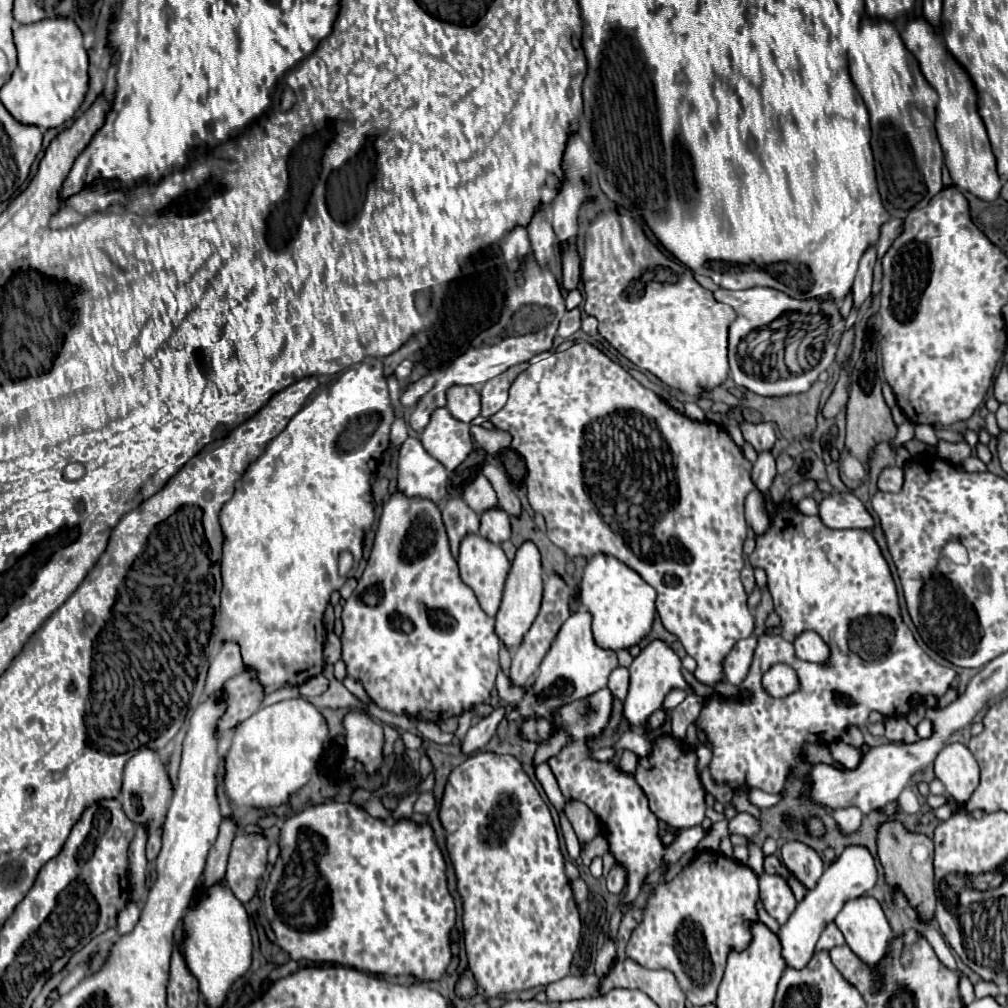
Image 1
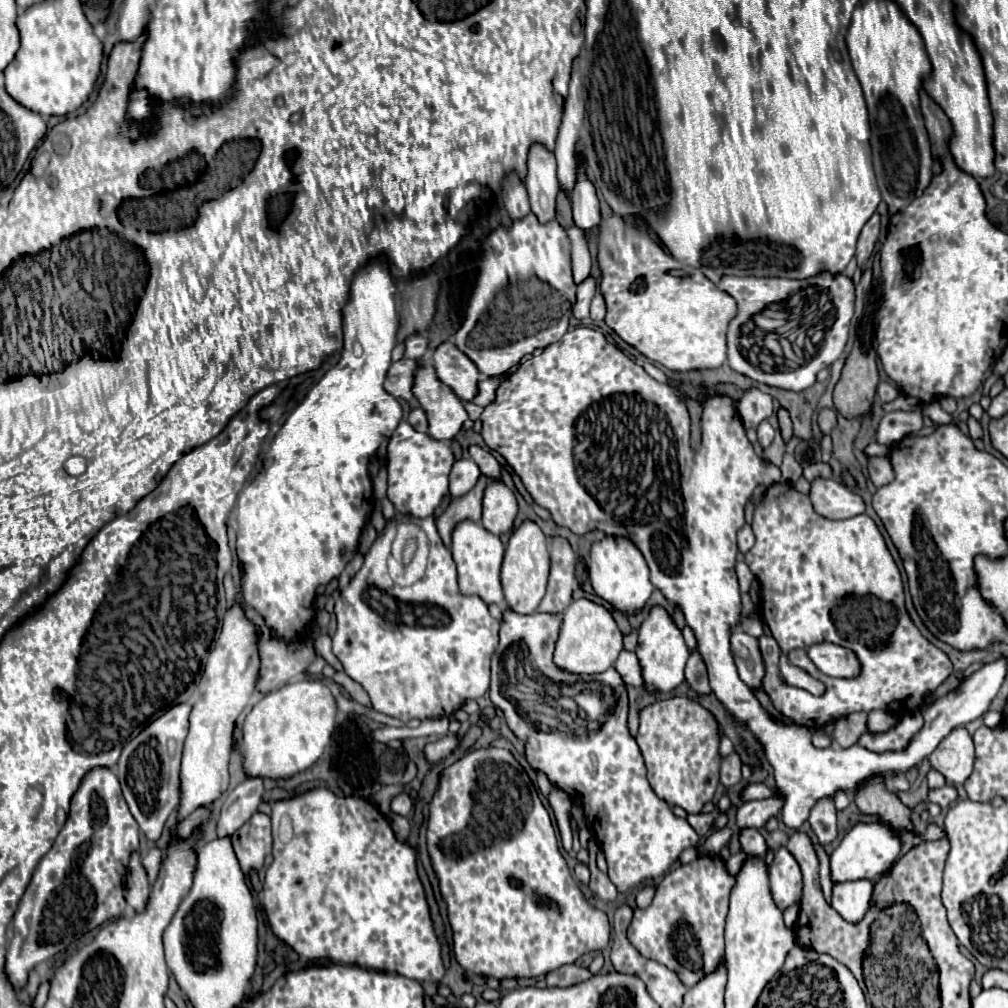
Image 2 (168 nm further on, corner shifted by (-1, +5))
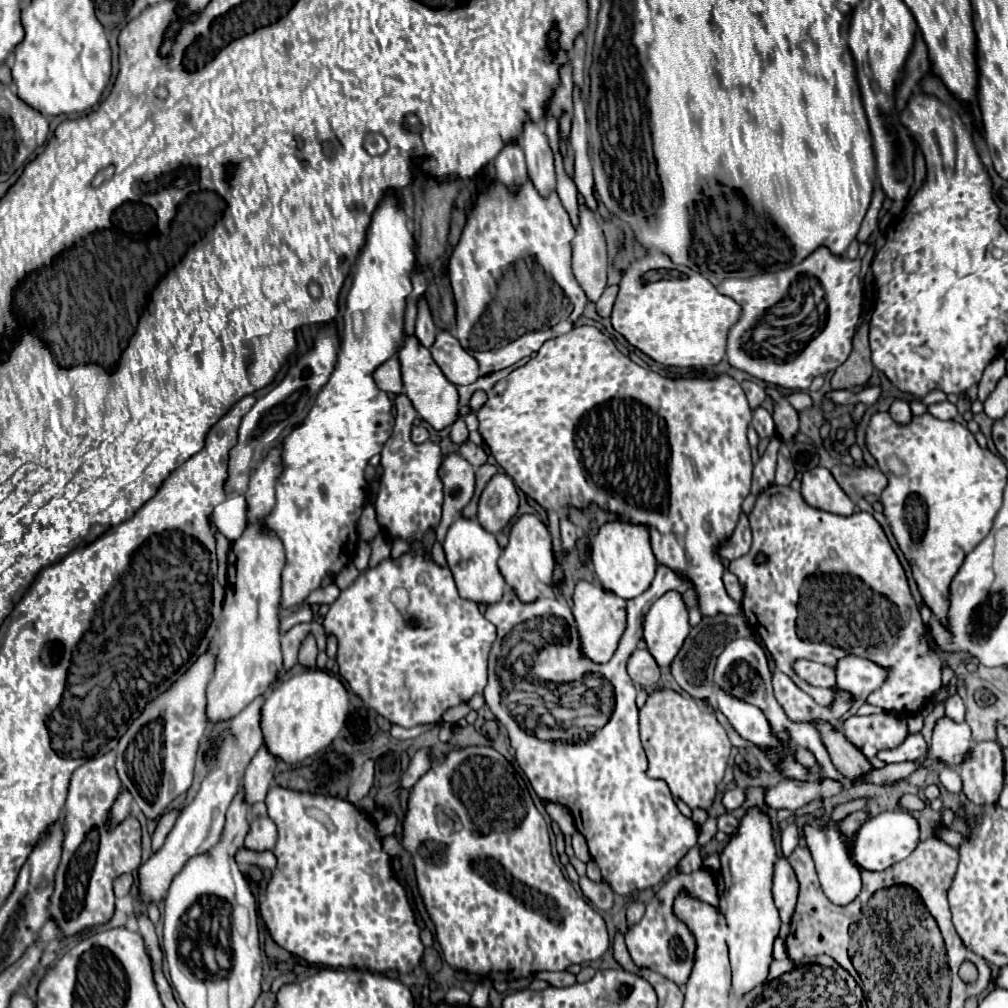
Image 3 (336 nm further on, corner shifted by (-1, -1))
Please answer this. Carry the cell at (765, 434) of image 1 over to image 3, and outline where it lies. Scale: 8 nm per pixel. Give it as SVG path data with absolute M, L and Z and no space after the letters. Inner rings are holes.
M744 380L744 382L742 382L742 388L744 388L744 392L746 392L746 398L748 398L748 404L750 404L752 410L756 410L758 406L762 406L762 402L766 400L766 390L764 390L762 386Z

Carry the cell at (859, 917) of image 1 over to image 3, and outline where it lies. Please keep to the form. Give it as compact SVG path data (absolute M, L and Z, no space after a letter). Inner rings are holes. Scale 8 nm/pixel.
M830 822L826 828L814 828L814 826L806 826L804 828L804 838L808 842L808 848L812 852L814 864L816 864L816 872L822 884L824 894L828 896L828 900L836 906L846 906L852 900L856 900L856 896L862 892L862 880L860 880L860 870L852 864L848 848L842 842L840 832L836 830L836 824Z

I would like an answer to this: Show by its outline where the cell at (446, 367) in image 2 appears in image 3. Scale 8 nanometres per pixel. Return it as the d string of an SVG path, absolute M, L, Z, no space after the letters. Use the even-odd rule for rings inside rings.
M438 332L430 352L434 362L440 366L442 374L452 384L468 386L480 378L478 362L460 346L460 342L450 332Z

